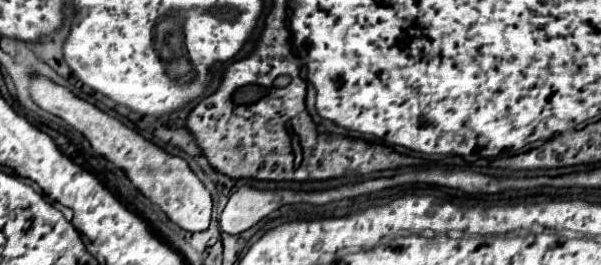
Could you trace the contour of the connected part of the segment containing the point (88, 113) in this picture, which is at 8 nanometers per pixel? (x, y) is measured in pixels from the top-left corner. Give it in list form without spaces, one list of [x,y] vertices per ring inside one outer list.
[[[33,76],[33,80],[29,80],[29,92],[37,106],[63,118],[67,124],[71,124],[75,130],[79,130],[91,142],[91,146],[97,154],[105,156],[107,160],[111,160],[113,164],[123,168],[125,174],[129,176],[129,180],[153,204],[161,206],[163,212],[169,216],[169,220],[173,220],[179,228],[189,230],[189,232],[201,232],[201,230],[209,228],[213,198],[183,158],[173,156],[173,154],[165,152],[163,148],[159,148],[157,144],[145,140],[135,130],[129,130],[125,124],[121,124],[113,116],[107,116],[97,106],[77,98],[69,88],[55,84],[47,76]]]

